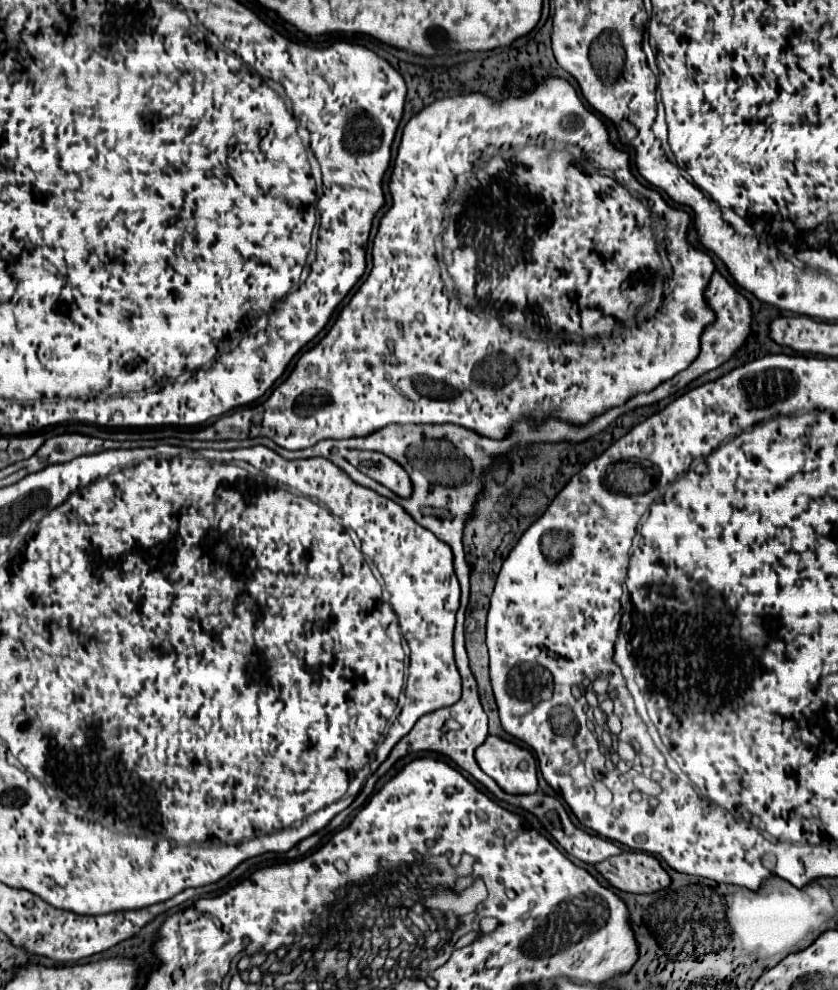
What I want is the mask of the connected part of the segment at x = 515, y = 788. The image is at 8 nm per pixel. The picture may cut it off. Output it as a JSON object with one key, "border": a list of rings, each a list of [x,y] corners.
{"border":[[[490,735],[476,749],[476,761],[506,793],[534,793],[538,789],[536,761],[528,749],[516,743]]]}

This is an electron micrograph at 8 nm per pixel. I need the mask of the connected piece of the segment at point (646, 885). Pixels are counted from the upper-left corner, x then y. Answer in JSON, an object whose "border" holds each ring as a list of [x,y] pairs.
{"border":[[[624,851],[598,863],[596,869],[614,889],[626,893],[656,893],[670,885],[668,873],[648,853]]]}

